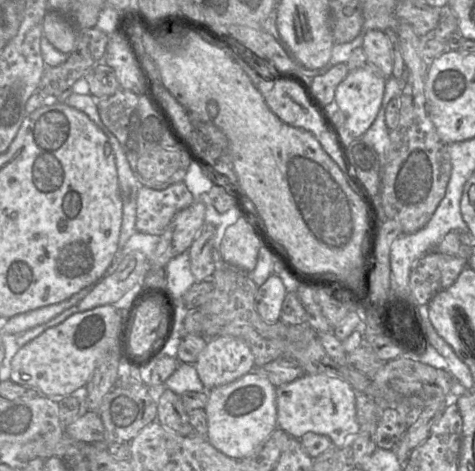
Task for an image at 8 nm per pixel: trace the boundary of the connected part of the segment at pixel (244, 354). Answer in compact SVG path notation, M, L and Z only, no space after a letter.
M232 336L207 340L194 365L205 390L234 382L255 369L248 345Z

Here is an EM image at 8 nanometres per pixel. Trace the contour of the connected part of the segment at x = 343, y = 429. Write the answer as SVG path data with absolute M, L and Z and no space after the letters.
M304 374L302 377L276 388L277 425L290 437L301 439L305 434L313 432L325 435L336 448L342 449L360 429L356 419L356 392L345 381L324 374Z

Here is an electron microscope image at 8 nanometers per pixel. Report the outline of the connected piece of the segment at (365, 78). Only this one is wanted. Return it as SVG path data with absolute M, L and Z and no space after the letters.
M366 64L349 71L337 86L335 100L345 118L349 136L362 138L375 121L381 108L387 78L375 67Z

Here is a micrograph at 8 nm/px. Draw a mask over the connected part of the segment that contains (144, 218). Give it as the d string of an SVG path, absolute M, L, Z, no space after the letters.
M184 182L163 190L140 186L136 199L136 231L160 236L173 217L194 202Z

